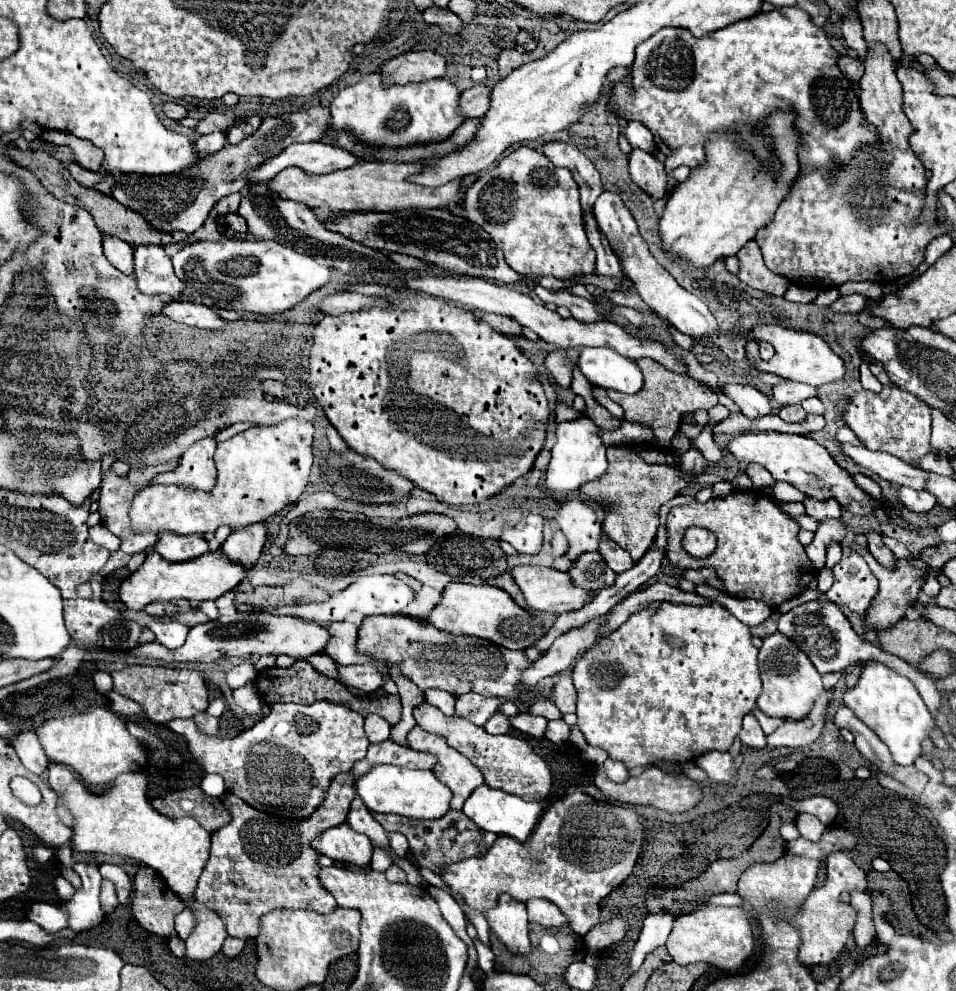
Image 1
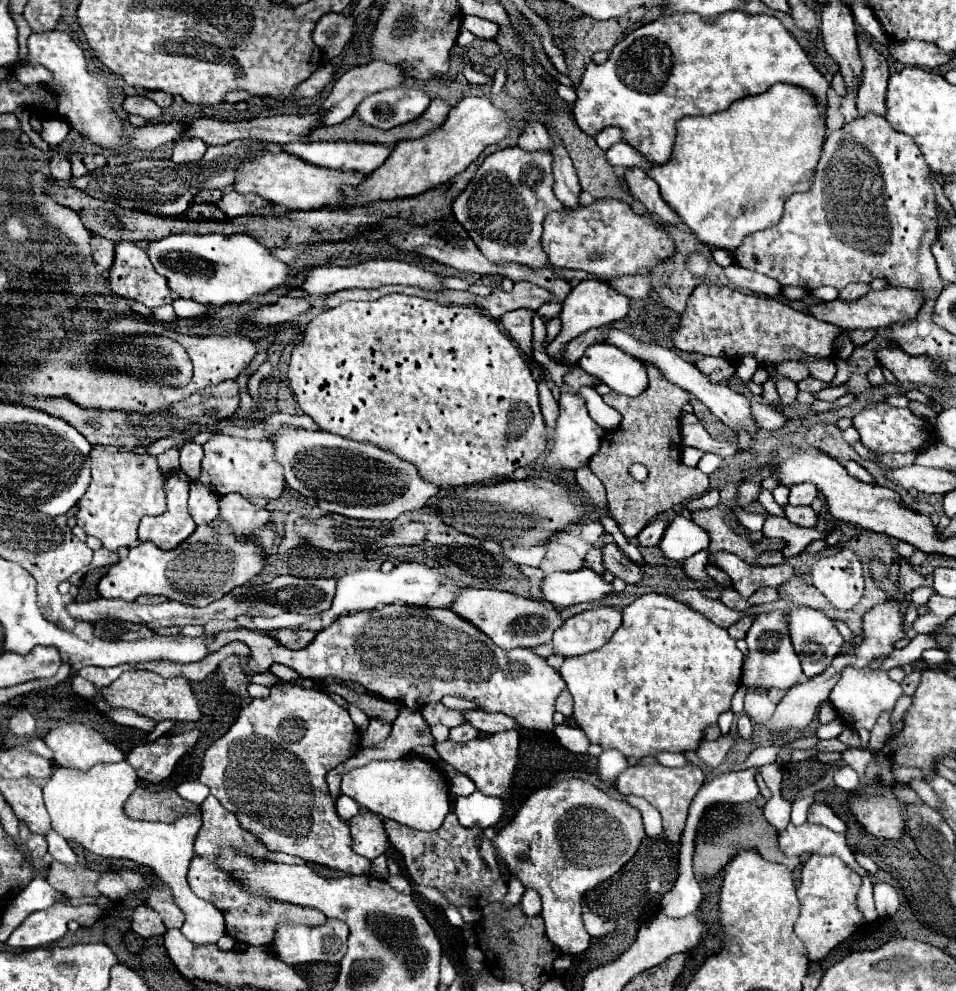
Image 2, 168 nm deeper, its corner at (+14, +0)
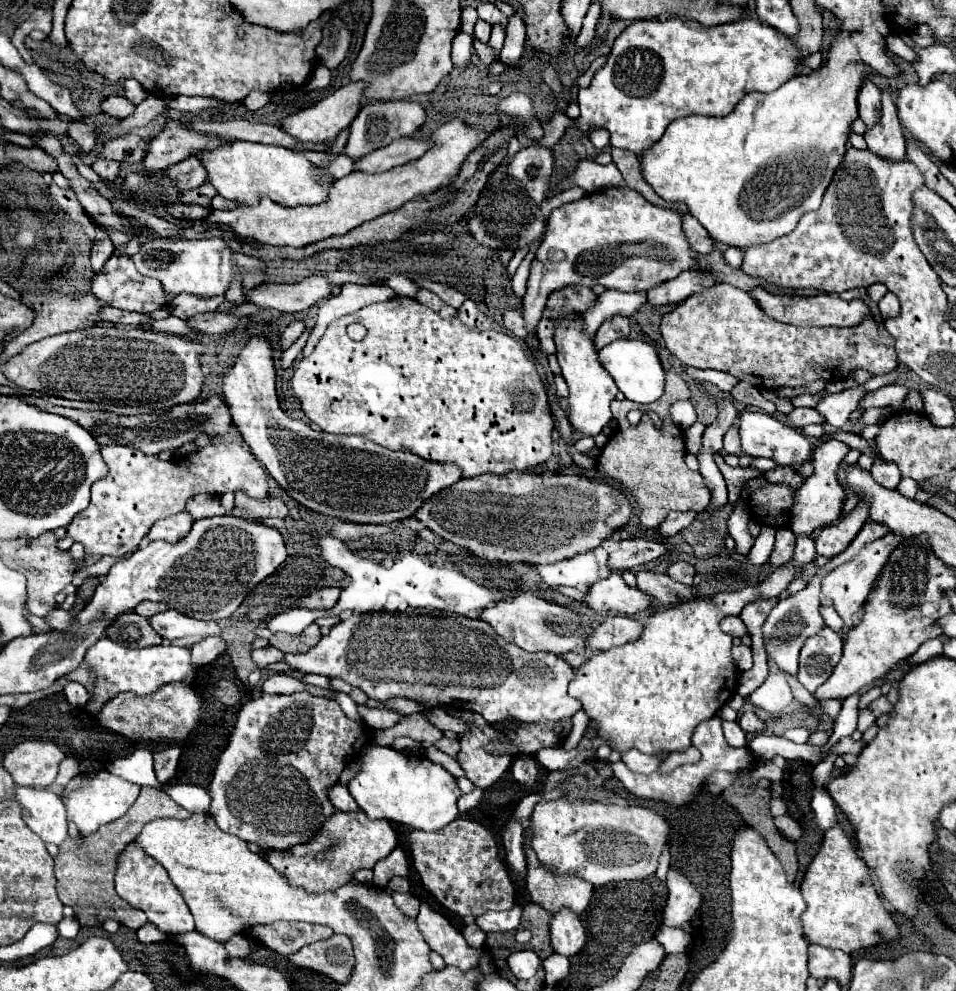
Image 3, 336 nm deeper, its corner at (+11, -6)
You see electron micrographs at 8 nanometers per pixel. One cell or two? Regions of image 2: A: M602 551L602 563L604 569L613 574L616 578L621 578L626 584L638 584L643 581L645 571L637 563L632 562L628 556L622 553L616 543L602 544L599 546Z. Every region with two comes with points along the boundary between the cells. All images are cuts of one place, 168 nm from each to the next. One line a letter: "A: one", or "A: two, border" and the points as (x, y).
A: one

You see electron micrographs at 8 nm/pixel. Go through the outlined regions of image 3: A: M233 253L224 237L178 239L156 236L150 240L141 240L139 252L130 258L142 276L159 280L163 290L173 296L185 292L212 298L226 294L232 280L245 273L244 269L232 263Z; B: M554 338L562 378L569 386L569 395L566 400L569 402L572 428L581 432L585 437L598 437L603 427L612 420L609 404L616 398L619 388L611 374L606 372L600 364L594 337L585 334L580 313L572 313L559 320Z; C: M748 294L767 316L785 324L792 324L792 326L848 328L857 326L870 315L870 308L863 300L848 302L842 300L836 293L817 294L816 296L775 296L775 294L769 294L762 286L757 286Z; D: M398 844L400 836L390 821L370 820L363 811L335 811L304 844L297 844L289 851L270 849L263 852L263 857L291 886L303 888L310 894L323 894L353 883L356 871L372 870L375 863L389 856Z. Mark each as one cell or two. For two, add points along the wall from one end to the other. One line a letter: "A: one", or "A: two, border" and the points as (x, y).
A: one
B: one
C: one
D: one

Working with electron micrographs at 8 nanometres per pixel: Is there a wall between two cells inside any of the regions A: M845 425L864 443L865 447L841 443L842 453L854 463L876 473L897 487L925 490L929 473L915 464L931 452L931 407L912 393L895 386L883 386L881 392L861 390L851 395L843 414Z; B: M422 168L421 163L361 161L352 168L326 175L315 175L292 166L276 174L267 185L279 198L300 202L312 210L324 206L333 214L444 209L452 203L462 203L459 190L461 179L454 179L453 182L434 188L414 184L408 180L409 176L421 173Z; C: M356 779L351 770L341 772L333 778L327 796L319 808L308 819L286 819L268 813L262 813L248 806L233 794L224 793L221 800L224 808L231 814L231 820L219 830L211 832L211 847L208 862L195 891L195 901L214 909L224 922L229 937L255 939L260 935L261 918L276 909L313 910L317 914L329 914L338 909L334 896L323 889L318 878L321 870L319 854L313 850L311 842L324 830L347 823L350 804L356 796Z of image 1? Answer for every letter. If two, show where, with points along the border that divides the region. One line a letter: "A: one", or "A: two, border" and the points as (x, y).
A: two, border (865, 447), (891, 453), (903, 461), (914, 465)
B: one
C: one

